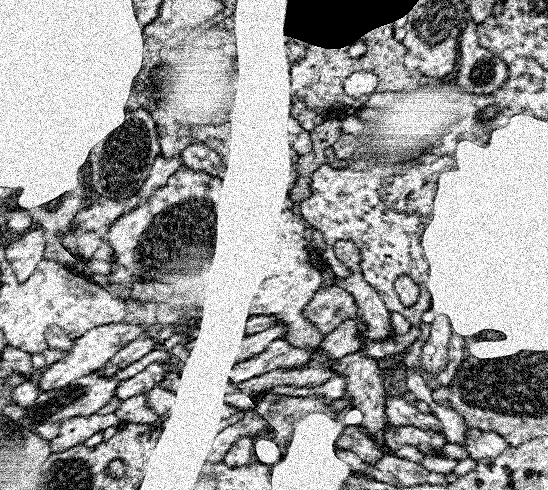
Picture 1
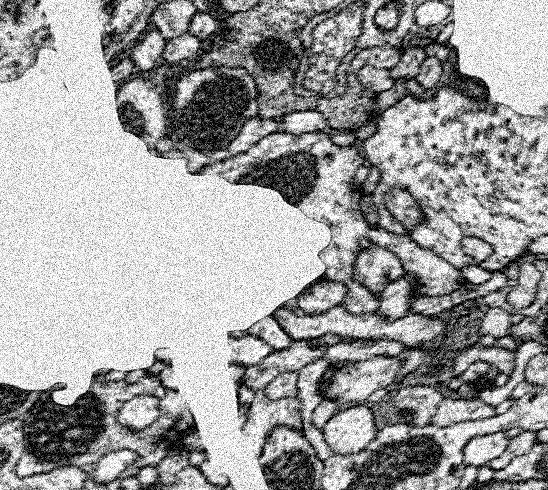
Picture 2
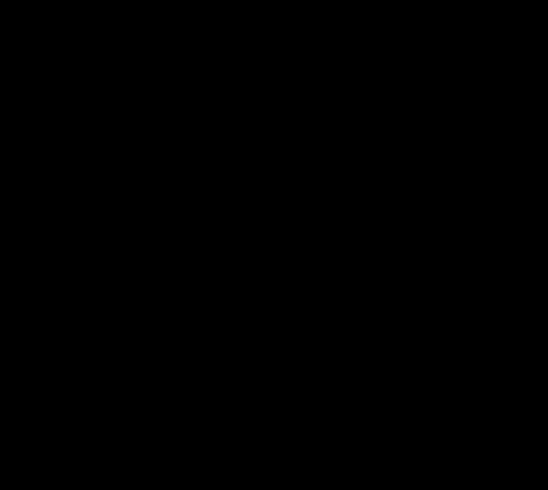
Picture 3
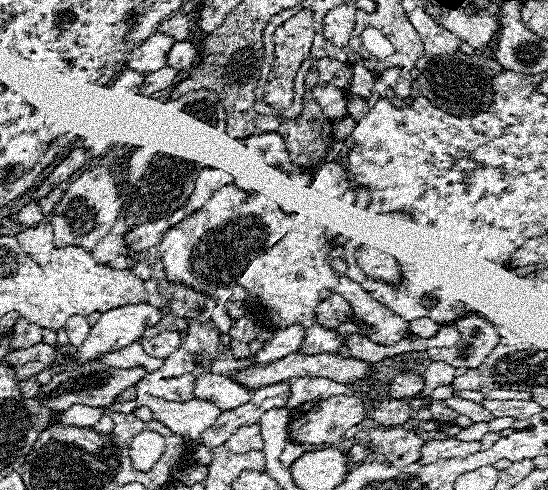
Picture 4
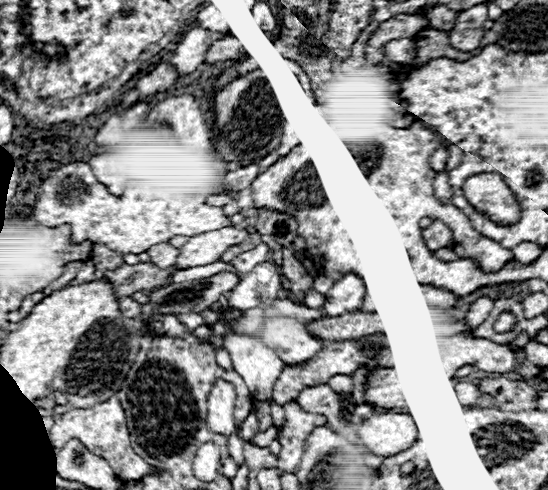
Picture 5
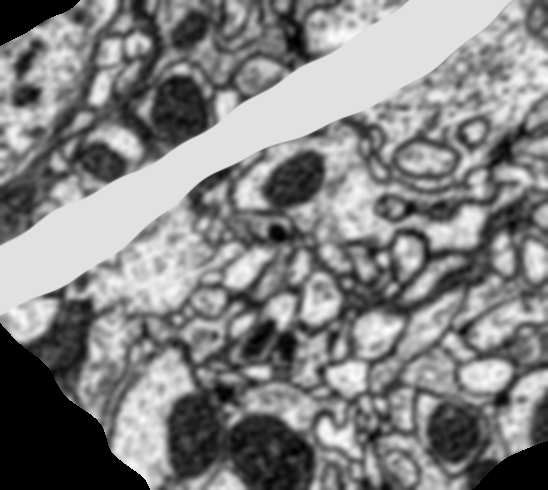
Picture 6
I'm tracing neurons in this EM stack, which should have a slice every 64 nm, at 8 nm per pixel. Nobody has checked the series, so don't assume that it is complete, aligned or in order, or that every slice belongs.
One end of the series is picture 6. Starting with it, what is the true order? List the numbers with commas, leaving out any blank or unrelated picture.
6, 5, 4, 2, 1

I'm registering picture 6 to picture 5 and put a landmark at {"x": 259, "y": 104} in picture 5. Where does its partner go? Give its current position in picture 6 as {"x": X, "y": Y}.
{"x": 176, "y": 101}

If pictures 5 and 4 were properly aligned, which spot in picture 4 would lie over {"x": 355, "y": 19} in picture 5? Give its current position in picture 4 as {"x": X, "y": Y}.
{"x": 302, "y": 53}

